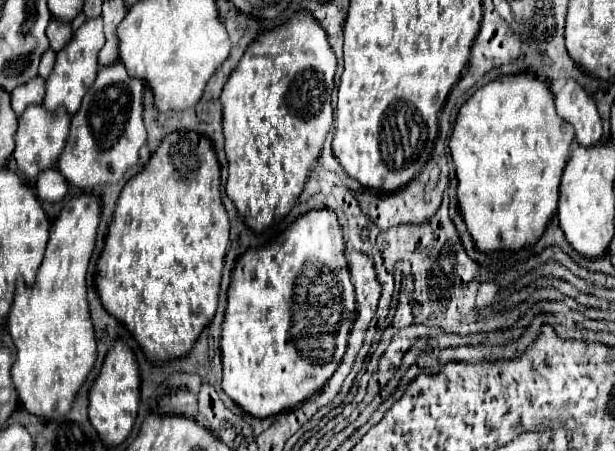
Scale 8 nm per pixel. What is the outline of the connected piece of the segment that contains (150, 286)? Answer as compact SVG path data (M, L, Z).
M196 132L168 134L148 166L124 186L94 278L104 310L132 332L150 362L186 356L200 332L210 324L210 318L214 318L228 234L230 222L220 200L220 164L210 140Z

